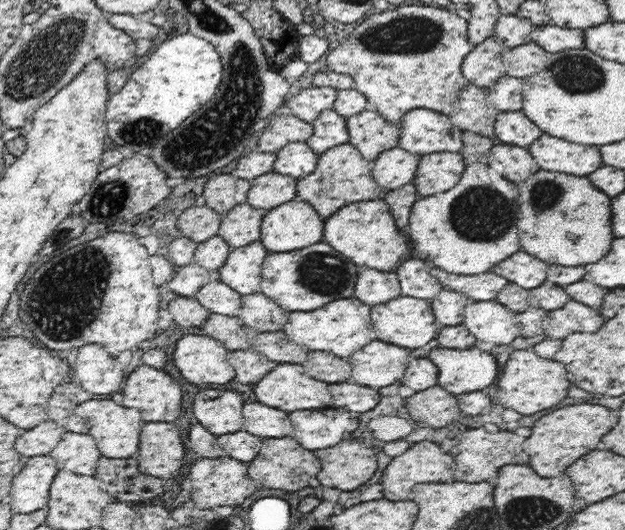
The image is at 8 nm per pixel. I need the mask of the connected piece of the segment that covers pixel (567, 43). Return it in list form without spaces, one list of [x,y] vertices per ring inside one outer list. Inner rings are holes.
[[[550,25],[537,26],[532,32],[532,42],[545,49],[548,54],[562,50],[579,50],[585,47],[583,30],[561,28]]]

